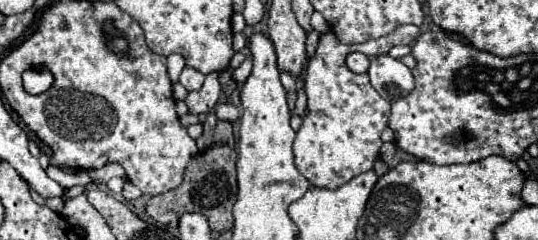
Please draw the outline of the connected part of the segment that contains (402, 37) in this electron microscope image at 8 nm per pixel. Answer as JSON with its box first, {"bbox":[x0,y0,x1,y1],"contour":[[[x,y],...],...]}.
{"bbox":[293,24,419,190],"contour":[[[413,24],[399,26],[395,32],[377,40],[354,45],[341,44],[333,32],[321,34],[317,54],[309,60],[305,70],[307,110],[293,144],[295,166],[311,186],[337,190],[351,178],[371,170],[383,144],[381,132],[387,128],[389,102],[381,98],[369,84],[367,74],[355,74],[345,66],[345,56],[349,52],[360,52],[368,56],[387,54],[391,46],[413,44],[417,36],[419,26]]]}

